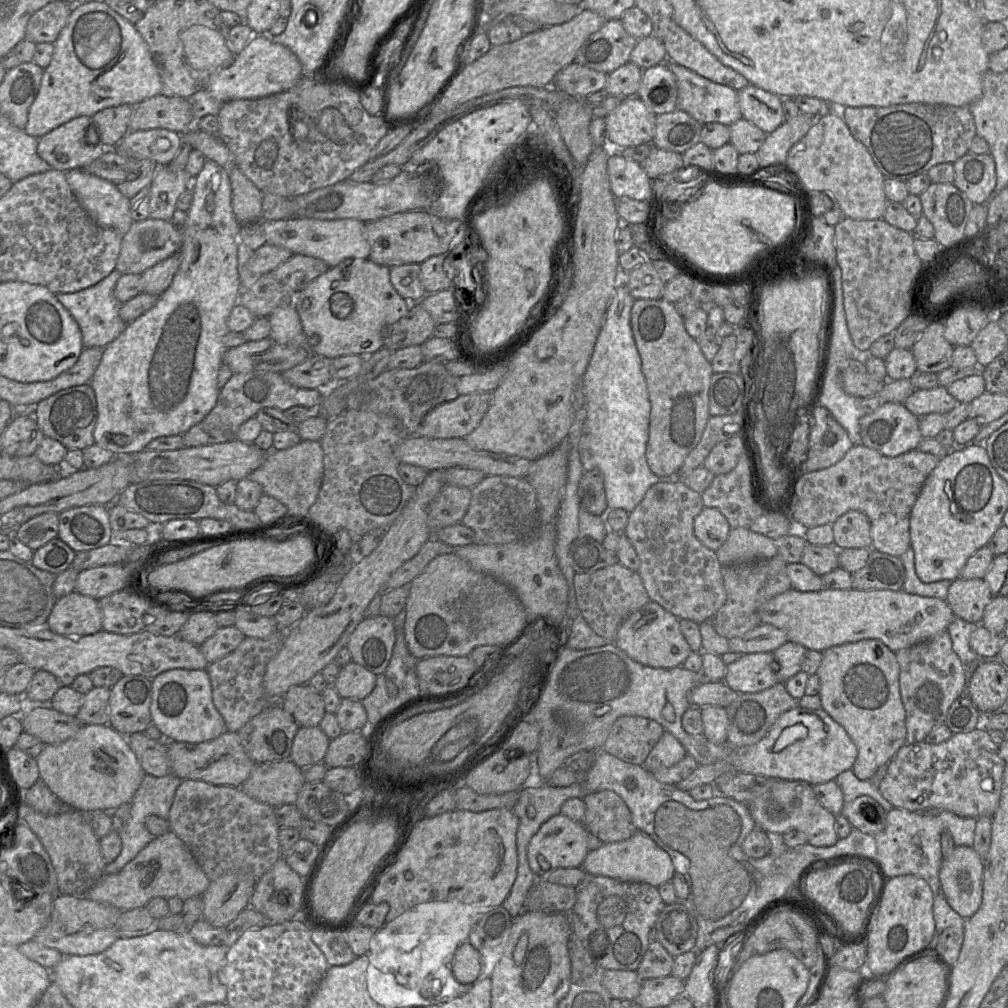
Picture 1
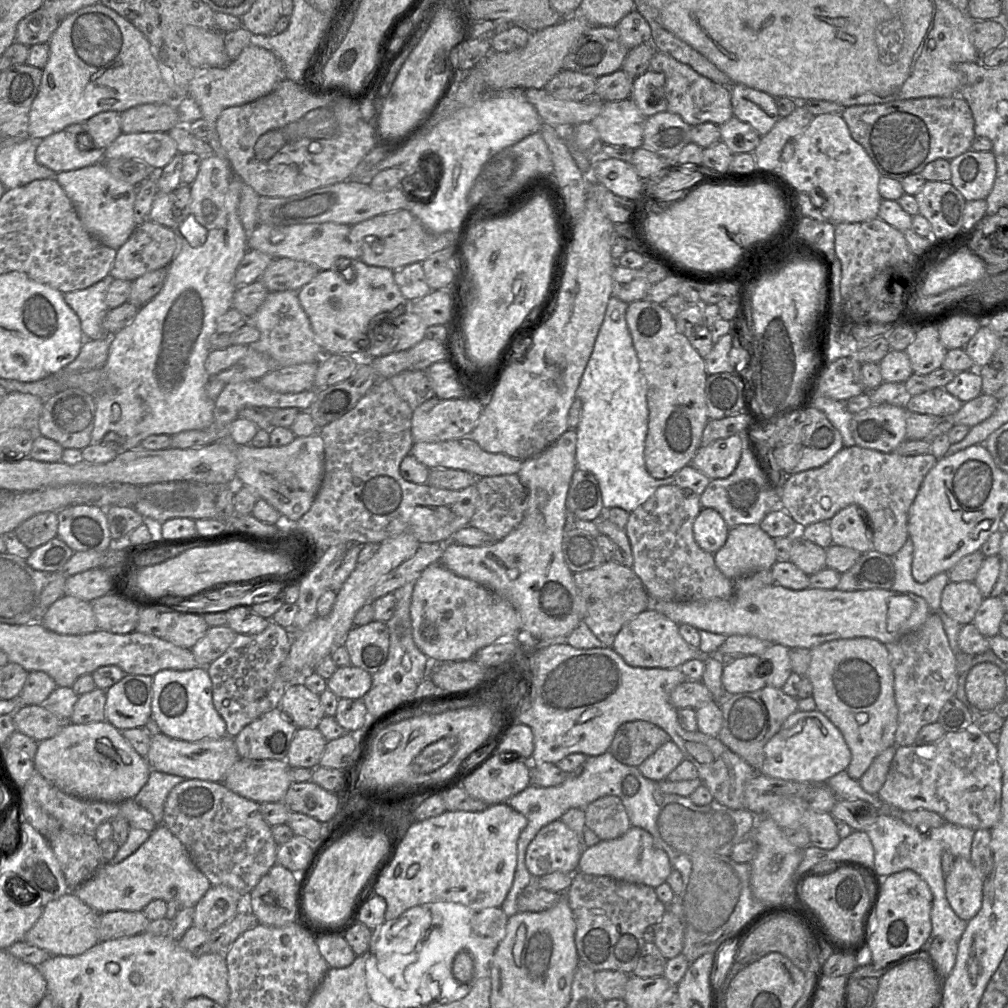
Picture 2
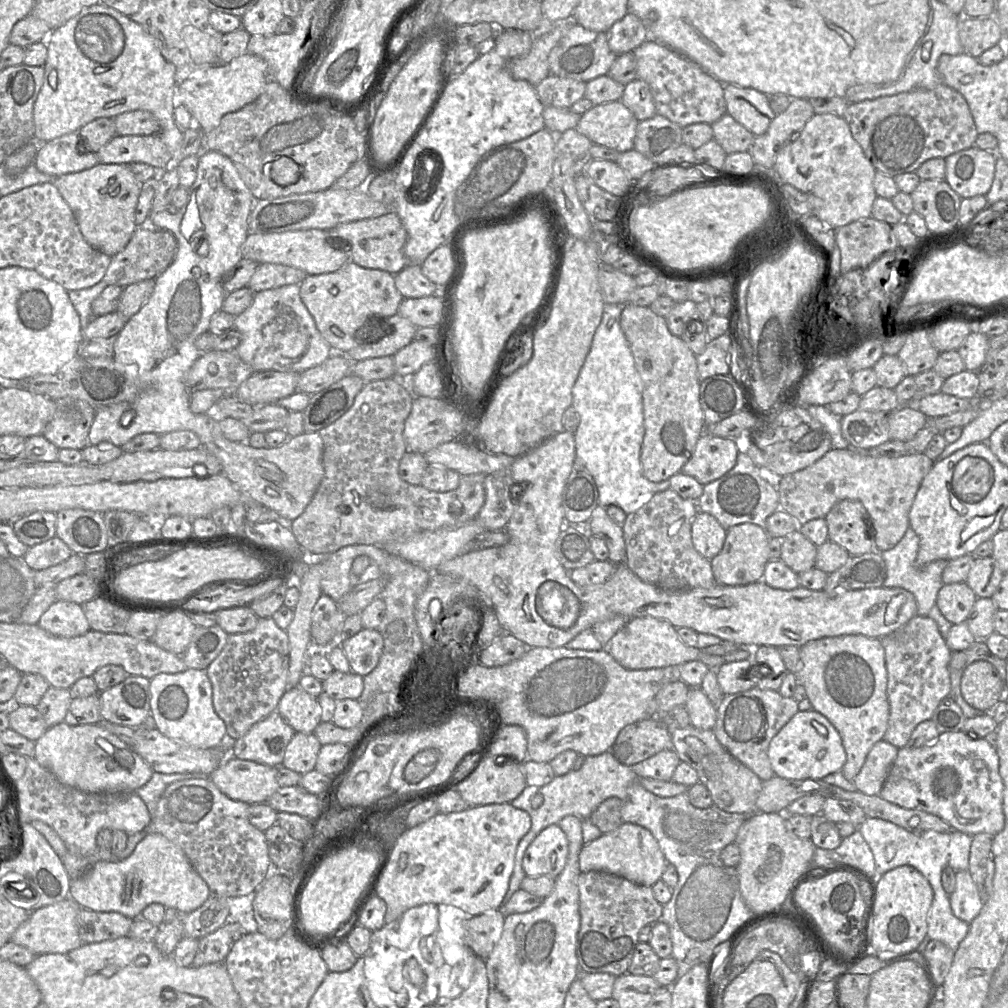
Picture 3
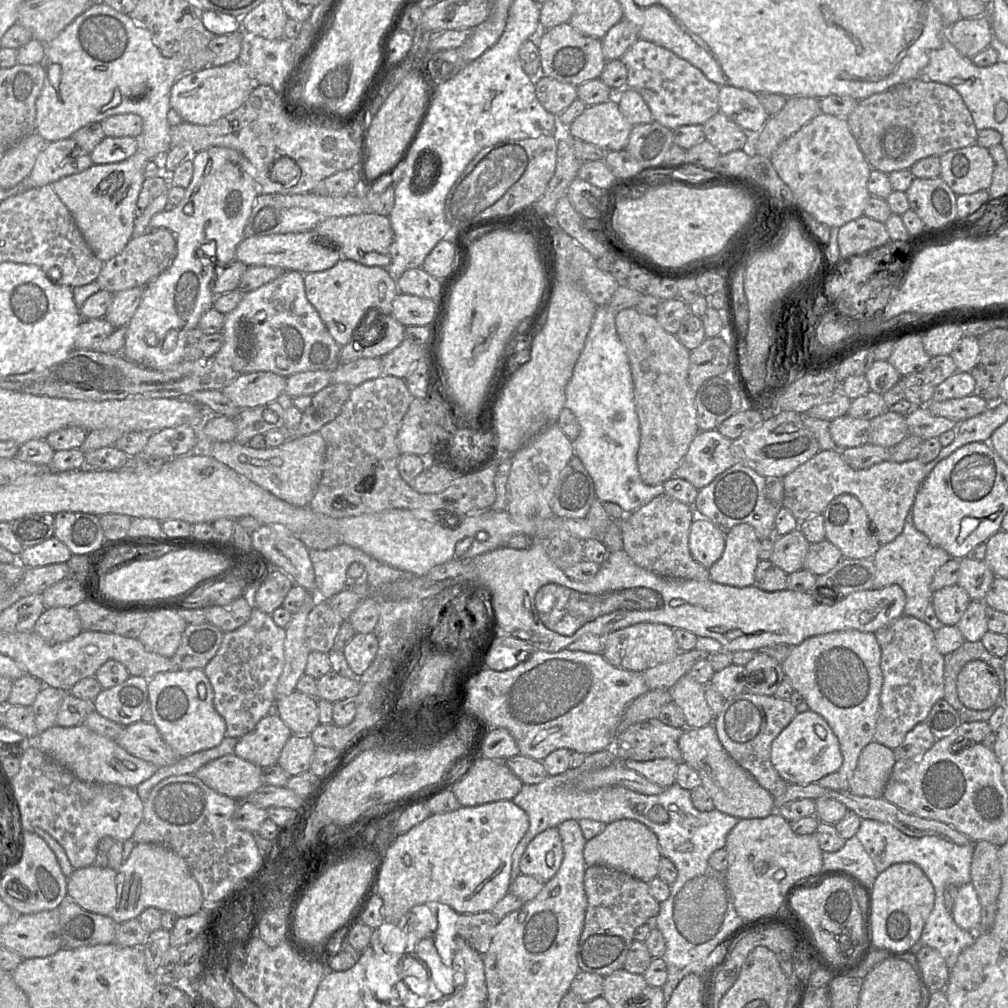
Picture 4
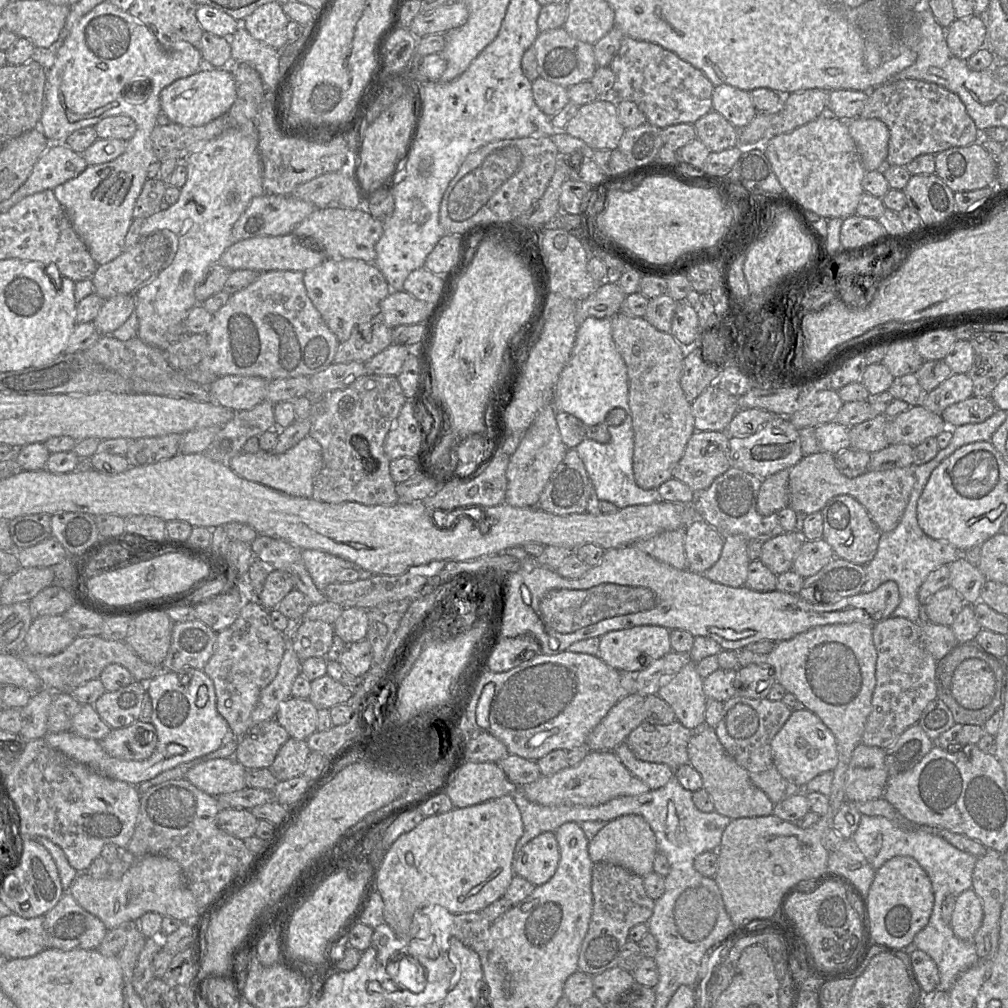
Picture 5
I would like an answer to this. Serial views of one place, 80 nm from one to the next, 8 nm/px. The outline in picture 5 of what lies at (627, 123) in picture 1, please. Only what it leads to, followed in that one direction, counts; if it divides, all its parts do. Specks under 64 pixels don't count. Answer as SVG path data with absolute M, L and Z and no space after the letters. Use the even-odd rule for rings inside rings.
M598 98L597 100L582 105L574 117L563 129L572 137L585 142L594 151L616 150L625 132L625 128L618 119L617 103L611 98Z

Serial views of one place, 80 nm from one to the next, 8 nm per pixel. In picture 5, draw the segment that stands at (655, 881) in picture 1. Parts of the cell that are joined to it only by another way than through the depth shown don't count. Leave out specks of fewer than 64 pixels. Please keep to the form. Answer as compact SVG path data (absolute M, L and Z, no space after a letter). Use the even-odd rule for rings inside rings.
M630 814L607 822L589 842L588 852L593 863L612 863L645 877L654 872L653 863L658 848L655 834L646 820L639 815Z

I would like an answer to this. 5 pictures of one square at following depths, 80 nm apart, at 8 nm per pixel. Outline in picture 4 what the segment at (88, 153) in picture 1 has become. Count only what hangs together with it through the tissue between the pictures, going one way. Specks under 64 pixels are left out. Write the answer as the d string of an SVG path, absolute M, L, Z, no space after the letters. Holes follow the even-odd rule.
M70 137L46 144L27 177L29 187L42 187L93 165L89 154L73 156L75 141Z

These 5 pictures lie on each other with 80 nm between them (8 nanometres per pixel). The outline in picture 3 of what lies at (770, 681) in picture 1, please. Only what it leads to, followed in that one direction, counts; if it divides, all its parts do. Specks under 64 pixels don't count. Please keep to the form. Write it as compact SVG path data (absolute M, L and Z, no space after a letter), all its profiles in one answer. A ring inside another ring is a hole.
M749 659L724 663L717 669L717 681L724 695L732 695L744 692L755 687L756 679L763 679L762 675L748 674L753 668Z

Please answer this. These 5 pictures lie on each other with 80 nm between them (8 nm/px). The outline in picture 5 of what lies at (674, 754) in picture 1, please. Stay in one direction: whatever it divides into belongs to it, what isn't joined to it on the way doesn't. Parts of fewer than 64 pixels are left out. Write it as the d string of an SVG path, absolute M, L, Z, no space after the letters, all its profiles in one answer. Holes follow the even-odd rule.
M623 742L613 751L623 765L650 790L663 787L674 775L671 767L663 763L651 763L639 760L628 745Z

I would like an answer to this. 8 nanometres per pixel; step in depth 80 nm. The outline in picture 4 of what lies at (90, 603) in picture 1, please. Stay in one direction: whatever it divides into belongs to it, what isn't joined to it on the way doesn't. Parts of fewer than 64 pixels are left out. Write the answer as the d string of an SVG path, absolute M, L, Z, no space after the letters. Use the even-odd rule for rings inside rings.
M55 607L44 610L33 631L50 643L60 643L76 637L83 628L74 607Z

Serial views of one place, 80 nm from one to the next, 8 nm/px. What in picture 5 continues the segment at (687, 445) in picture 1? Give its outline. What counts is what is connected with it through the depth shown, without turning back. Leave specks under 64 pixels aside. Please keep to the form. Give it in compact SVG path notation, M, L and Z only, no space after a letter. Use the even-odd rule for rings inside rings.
M618 313L611 318L611 332L616 348L627 367L628 402L634 431L633 473L637 485L643 489L658 488L672 478L672 472L682 457L695 431L691 402L680 385L686 350L670 332L661 332L643 317L629 317Z

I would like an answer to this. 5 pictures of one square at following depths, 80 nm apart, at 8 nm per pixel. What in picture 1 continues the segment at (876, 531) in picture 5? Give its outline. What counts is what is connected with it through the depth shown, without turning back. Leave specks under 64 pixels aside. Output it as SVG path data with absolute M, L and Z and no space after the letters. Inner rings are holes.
M851 510L832 524L834 546L837 549L872 549L871 524L866 514Z

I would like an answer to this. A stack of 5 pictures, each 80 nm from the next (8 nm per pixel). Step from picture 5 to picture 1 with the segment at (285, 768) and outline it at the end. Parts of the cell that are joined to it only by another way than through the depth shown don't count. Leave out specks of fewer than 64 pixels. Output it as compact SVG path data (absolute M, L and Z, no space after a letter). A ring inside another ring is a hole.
M319 726L299 727L293 739L290 760L299 768L323 762L329 743L330 739Z

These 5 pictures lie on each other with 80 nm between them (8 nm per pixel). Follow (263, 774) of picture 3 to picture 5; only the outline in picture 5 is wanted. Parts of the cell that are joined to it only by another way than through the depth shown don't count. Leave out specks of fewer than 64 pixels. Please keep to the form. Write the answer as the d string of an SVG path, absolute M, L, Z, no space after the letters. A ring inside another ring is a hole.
M221 758L192 767L185 778L198 789L216 797L246 788L245 772L235 758Z

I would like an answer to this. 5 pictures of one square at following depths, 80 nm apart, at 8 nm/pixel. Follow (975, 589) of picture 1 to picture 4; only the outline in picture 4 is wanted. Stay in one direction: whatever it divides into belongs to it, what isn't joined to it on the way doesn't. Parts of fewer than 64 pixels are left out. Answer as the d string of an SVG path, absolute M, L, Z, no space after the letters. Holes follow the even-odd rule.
M955 584L934 592L931 603L943 626L953 626L959 622L971 601L966 590Z

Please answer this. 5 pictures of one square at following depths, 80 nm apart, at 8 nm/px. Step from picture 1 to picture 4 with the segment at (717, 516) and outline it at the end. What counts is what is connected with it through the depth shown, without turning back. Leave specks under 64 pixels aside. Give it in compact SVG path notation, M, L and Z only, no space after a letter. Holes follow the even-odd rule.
M696 515L689 533L692 557L709 569L723 554L726 532L707 518Z

